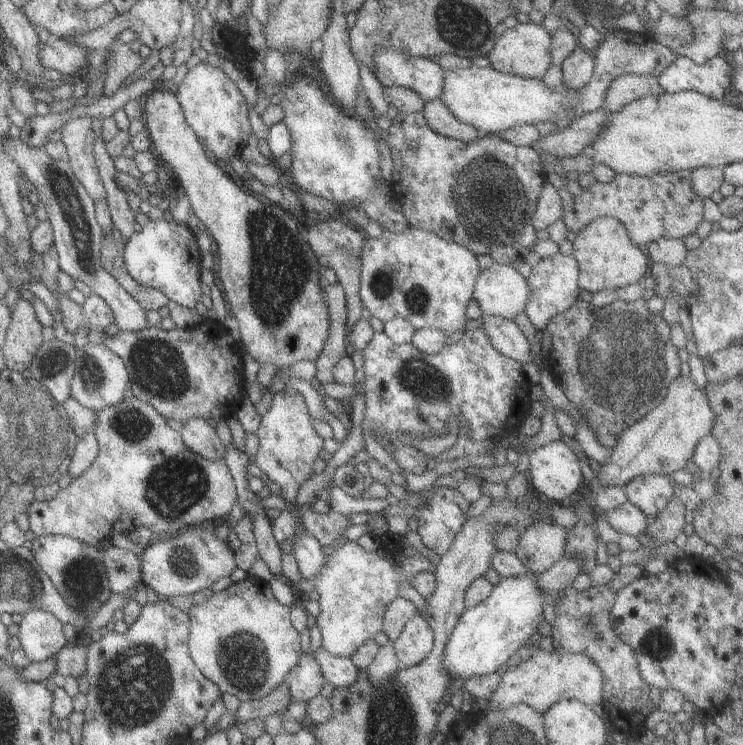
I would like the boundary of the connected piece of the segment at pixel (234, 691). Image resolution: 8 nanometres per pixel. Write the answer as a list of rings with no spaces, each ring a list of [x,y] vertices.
[[[248,576],[245,580],[231,583],[224,590],[211,593],[206,597],[201,604],[192,604],[188,610],[189,628],[187,636],[188,654],[193,664],[197,667],[197,670],[207,679],[210,680],[220,690],[221,693],[229,693],[235,696],[240,701],[244,700],[259,700],[263,696],[267,696],[273,688],[277,688],[281,682],[284,681],[285,675],[289,672],[293,666],[297,664],[299,656],[301,656],[301,648],[299,646],[299,634],[291,626],[289,620],[289,612],[291,612],[291,606],[280,604],[273,595],[269,585],[256,576]]]

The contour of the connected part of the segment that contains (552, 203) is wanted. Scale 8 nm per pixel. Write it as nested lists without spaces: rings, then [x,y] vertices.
[[[545,180],[537,196],[535,210],[531,214],[531,226],[536,231],[543,230],[561,217],[561,214],[562,208],[557,190],[553,184]]]

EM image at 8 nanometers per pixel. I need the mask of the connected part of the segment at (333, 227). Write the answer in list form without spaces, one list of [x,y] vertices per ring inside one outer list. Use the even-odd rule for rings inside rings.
[[[344,216],[337,218],[329,217],[323,222],[313,222],[309,224],[311,228],[307,230],[307,244],[311,248],[311,252],[315,253],[317,262],[322,268],[331,268],[335,273],[335,282],[342,286],[346,300],[346,342],[345,355],[348,357],[356,350],[349,342],[349,330],[353,328],[353,324],[361,319],[362,302],[358,295],[358,276],[360,272],[360,252],[365,239],[364,232],[357,226],[353,226],[346,221]]]

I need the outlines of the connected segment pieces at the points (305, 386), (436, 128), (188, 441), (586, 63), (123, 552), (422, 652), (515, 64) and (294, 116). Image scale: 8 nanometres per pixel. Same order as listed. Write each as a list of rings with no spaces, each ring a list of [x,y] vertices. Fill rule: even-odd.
[[[290,377],[285,380],[284,386],[285,388],[298,392],[304,398],[309,416],[313,421],[326,422],[332,428],[332,437],[337,444],[341,444],[345,440],[347,430],[343,428],[343,425],[334,417],[333,413],[327,411],[323,403],[323,398],[321,397],[322,394],[313,389],[309,382]]]
[[[439,97],[424,102],[421,112],[429,130],[432,130],[435,134],[457,139],[464,143],[471,142],[479,135],[479,132],[473,126],[459,122],[447,110],[447,107],[439,100]]]
[[[189,418],[182,422],[180,437],[183,444],[207,460],[219,460],[223,458],[225,452],[224,445],[221,443],[215,430],[202,418]]]
[[[578,42],[571,54],[561,62],[562,83],[577,90],[584,84],[587,84],[594,67],[594,58],[592,53],[587,52]]]
[[[110,546],[101,552],[111,593],[130,594],[140,580],[140,560],[129,550]]]
[[[418,612],[405,623],[399,636],[391,641],[398,668],[409,668],[421,662],[431,652],[432,640],[432,629]]]
[[[531,21],[517,23],[513,28],[506,28],[501,36],[494,39],[491,50],[486,54],[487,62],[497,72],[541,80],[551,62],[550,40],[551,37],[542,24],[533,24]]]
[[[297,76],[288,80],[282,87],[283,98],[279,106],[283,111],[281,122],[289,131],[291,146],[290,168],[287,173],[291,176],[296,186],[303,192],[309,192],[314,196],[325,198],[325,200],[339,206],[341,203],[355,203],[355,210],[362,211],[369,221],[377,222],[382,230],[391,232],[403,232],[408,227],[407,219],[403,213],[391,209],[393,201],[389,194],[379,194],[375,184],[384,178],[379,172],[379,153],[376,135],[370,128],[364,126],[360,117],[353,113],[343,112],[335,104],[329,103],[325,95],[321,92],[319,85],[313,78],[309,80],[307,76],[303,80],[297,80]]]

